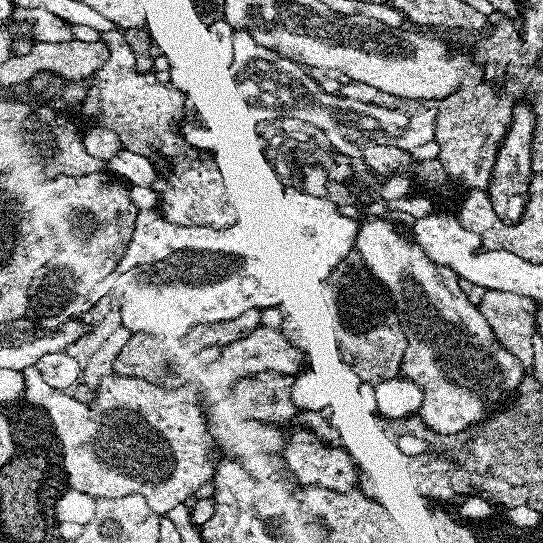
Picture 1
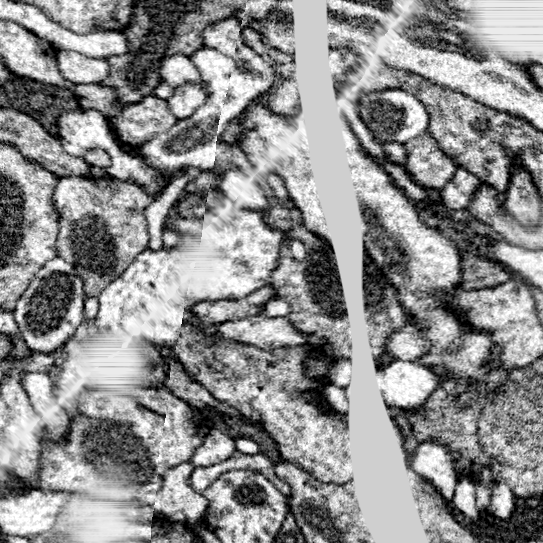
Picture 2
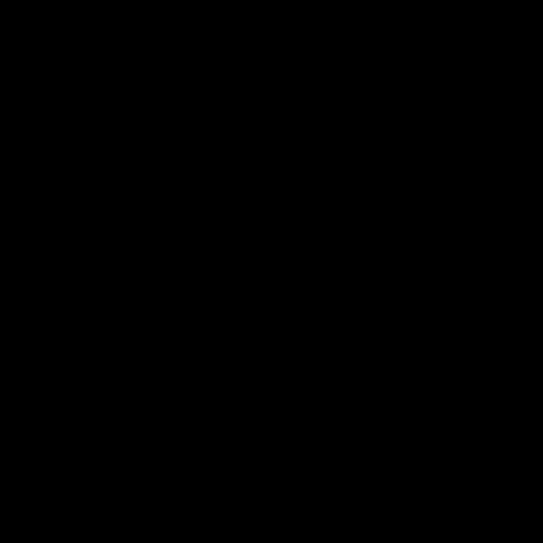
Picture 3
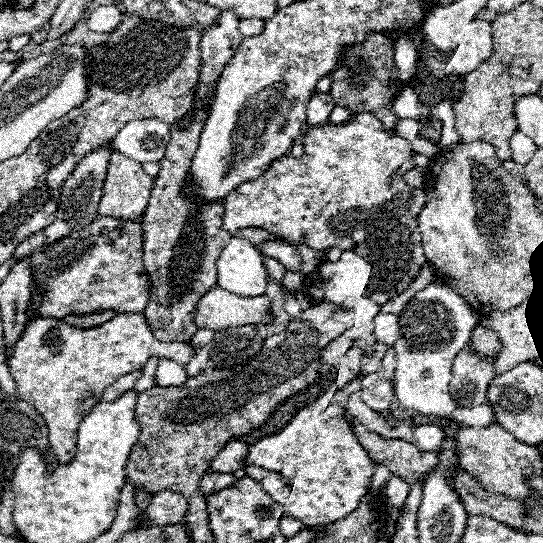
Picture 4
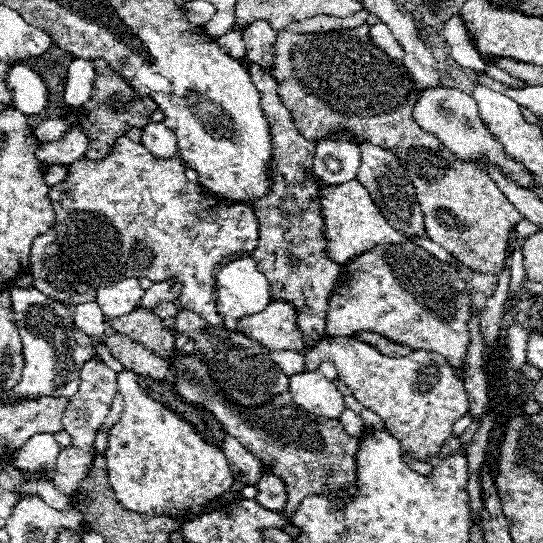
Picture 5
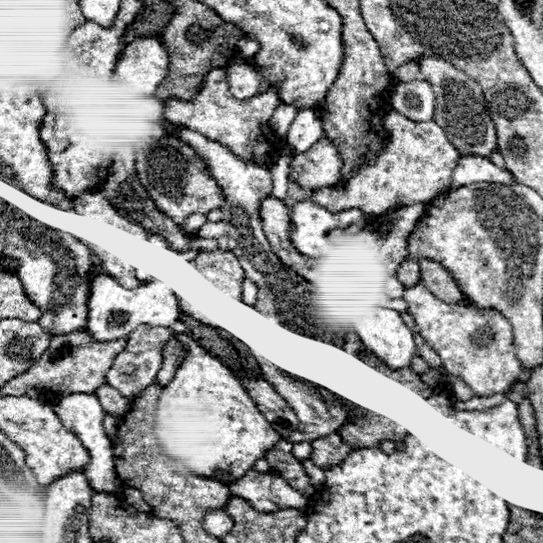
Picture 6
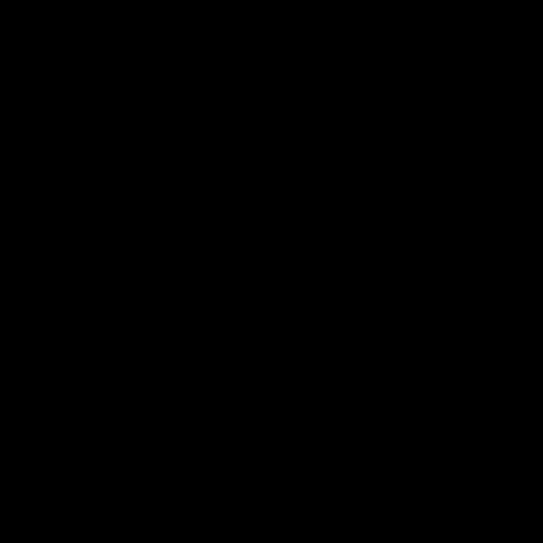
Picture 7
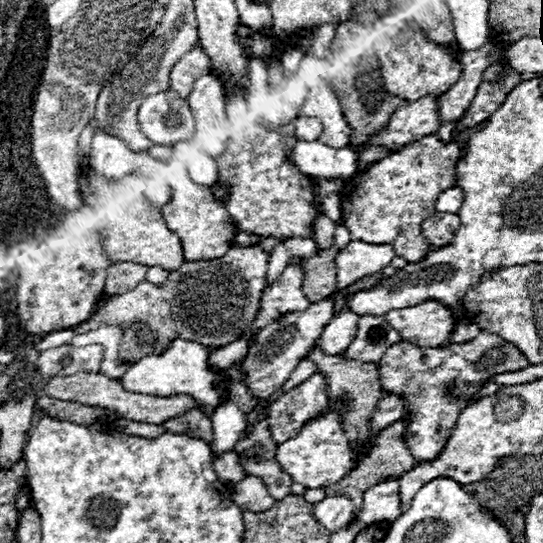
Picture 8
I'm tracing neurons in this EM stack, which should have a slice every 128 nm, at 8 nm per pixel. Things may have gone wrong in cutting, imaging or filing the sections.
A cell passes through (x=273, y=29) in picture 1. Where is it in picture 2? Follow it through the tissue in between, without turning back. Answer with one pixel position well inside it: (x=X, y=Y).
(x=452, y=53)

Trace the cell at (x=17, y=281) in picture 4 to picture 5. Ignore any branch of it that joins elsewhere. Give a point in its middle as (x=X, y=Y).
(x=476, y=380)

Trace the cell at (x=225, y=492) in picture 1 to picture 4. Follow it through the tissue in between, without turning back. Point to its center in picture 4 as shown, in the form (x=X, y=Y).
(x=246, y=514)

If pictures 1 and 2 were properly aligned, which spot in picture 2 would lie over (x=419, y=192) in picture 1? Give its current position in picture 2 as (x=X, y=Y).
(x=420, y=186)

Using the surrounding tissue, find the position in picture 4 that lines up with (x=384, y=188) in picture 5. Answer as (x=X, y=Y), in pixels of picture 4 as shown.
(x=99, y=168)

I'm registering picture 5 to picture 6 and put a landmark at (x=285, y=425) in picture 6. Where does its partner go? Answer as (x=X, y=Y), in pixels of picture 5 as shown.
(x=238, y=466)

